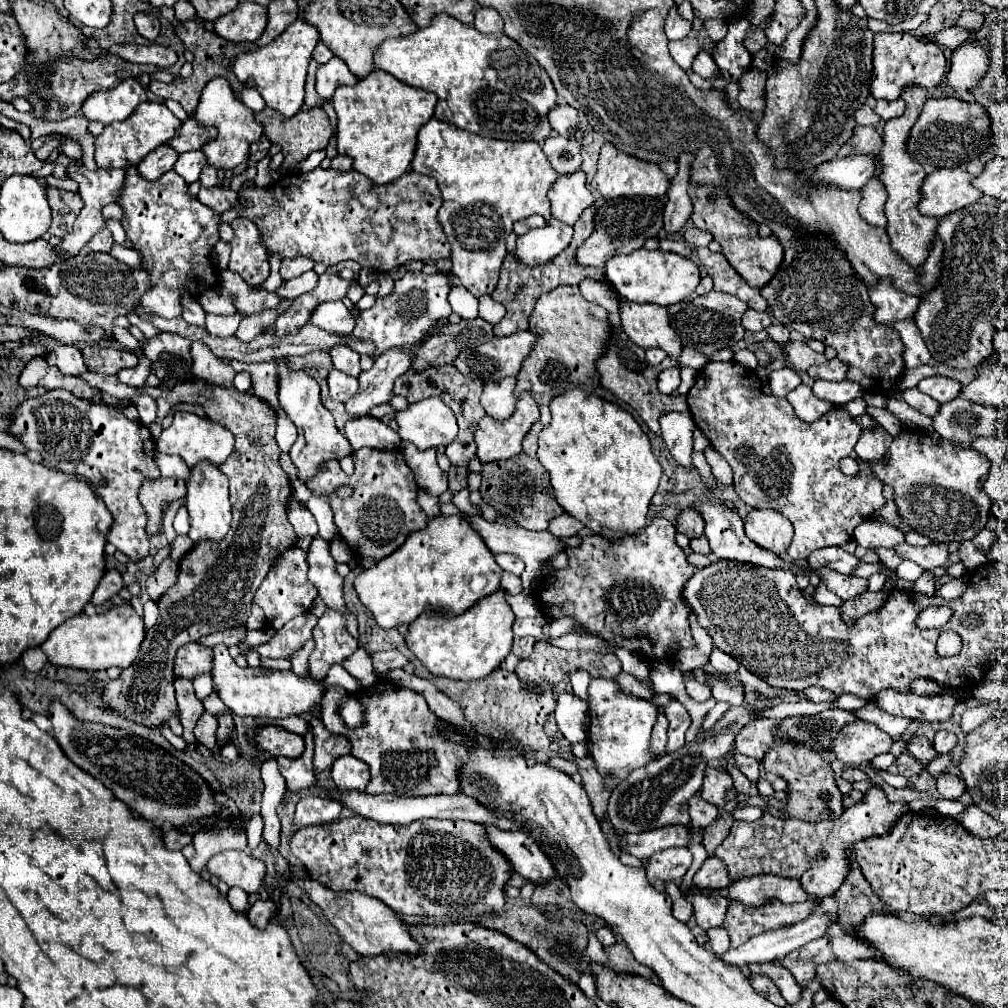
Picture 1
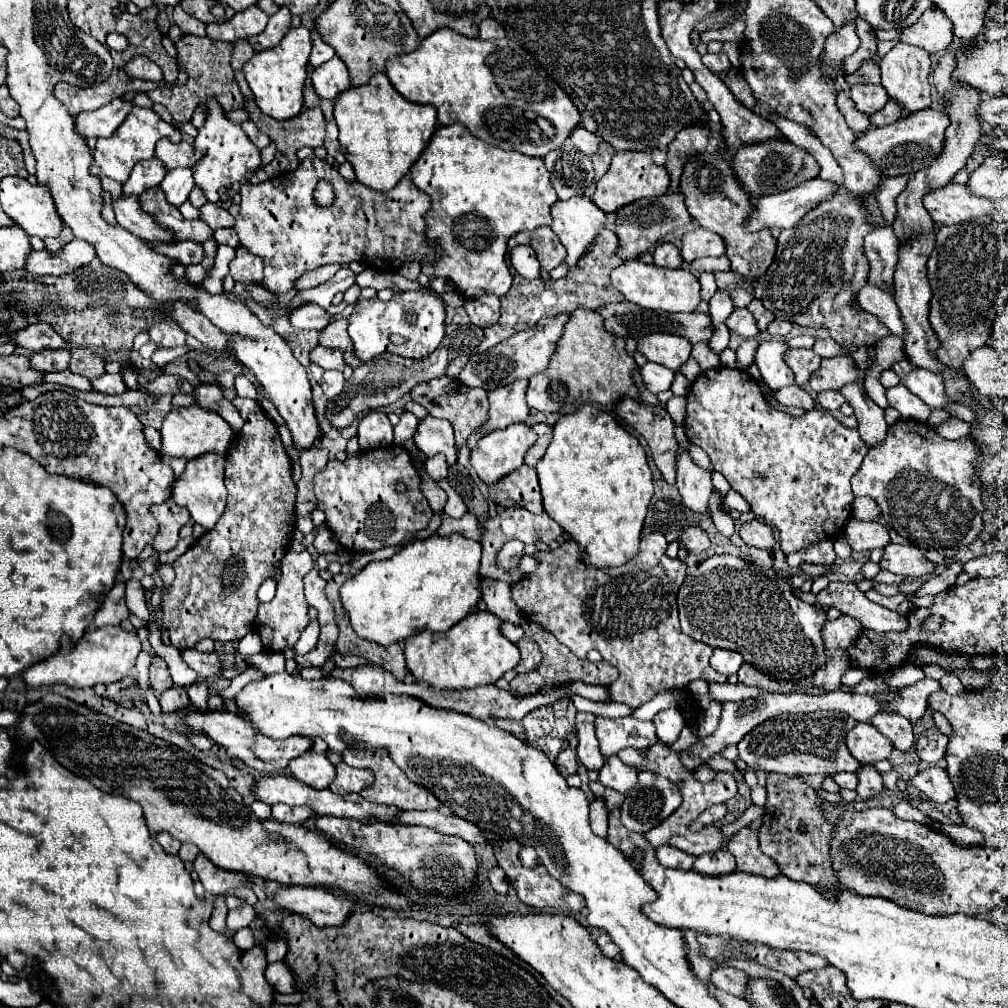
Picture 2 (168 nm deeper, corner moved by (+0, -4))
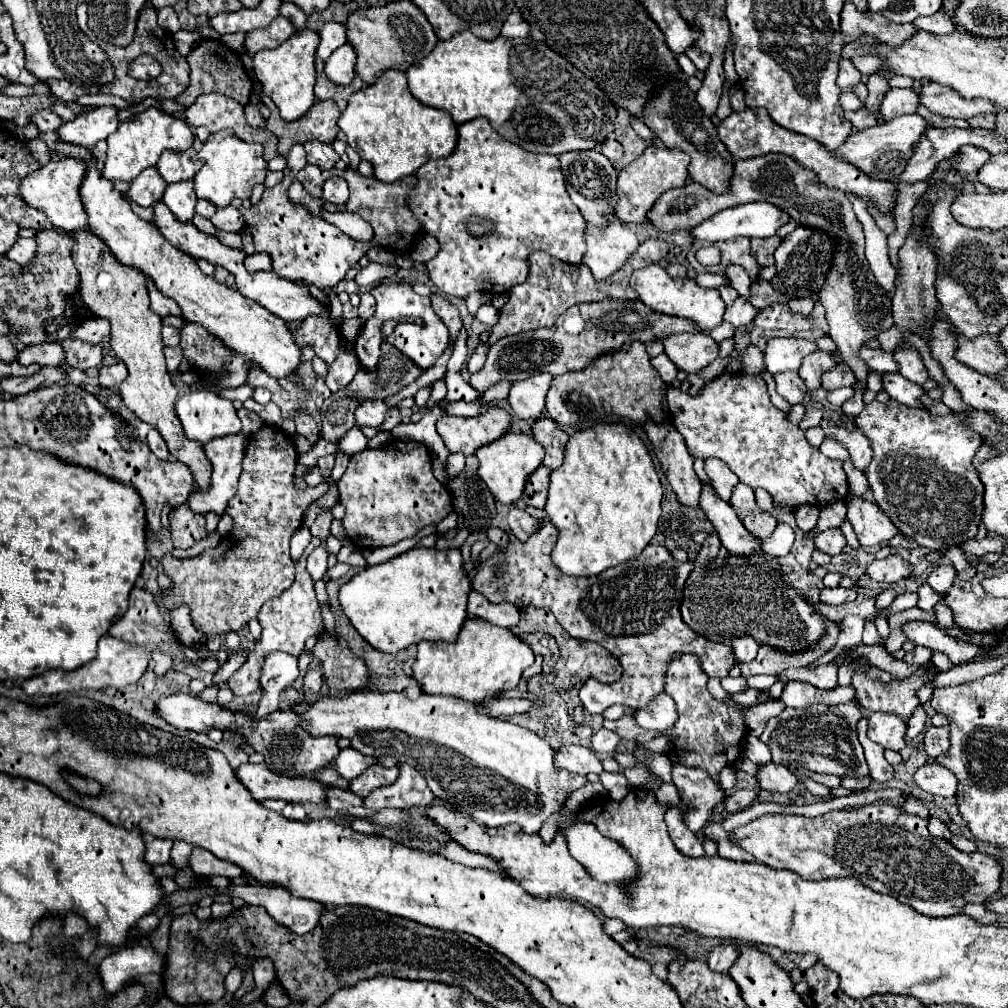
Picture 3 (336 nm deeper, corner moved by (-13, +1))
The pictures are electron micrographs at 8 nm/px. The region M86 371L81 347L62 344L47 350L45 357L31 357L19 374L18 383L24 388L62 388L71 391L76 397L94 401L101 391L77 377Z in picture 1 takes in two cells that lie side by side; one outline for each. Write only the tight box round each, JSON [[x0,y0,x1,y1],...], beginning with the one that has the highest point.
[[44,344,87,376],[18,356,101,401]]

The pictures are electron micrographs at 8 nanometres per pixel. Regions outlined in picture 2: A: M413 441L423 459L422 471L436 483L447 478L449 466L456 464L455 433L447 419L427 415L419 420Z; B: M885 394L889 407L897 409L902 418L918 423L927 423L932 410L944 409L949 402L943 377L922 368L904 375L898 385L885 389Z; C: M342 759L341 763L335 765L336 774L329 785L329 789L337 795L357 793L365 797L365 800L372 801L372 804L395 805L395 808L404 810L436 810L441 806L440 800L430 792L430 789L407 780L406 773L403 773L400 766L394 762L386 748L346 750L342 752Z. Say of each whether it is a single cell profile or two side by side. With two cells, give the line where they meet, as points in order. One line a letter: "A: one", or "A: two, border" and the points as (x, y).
A: two, border (424, 458), (440, 453), (448, 466)
B: two, border (900, 383), (917, 396), (933, 409)
C: two, border (343, 759), (347, 764), (368, 768), (373, 773), (373, 780), (359, 794)

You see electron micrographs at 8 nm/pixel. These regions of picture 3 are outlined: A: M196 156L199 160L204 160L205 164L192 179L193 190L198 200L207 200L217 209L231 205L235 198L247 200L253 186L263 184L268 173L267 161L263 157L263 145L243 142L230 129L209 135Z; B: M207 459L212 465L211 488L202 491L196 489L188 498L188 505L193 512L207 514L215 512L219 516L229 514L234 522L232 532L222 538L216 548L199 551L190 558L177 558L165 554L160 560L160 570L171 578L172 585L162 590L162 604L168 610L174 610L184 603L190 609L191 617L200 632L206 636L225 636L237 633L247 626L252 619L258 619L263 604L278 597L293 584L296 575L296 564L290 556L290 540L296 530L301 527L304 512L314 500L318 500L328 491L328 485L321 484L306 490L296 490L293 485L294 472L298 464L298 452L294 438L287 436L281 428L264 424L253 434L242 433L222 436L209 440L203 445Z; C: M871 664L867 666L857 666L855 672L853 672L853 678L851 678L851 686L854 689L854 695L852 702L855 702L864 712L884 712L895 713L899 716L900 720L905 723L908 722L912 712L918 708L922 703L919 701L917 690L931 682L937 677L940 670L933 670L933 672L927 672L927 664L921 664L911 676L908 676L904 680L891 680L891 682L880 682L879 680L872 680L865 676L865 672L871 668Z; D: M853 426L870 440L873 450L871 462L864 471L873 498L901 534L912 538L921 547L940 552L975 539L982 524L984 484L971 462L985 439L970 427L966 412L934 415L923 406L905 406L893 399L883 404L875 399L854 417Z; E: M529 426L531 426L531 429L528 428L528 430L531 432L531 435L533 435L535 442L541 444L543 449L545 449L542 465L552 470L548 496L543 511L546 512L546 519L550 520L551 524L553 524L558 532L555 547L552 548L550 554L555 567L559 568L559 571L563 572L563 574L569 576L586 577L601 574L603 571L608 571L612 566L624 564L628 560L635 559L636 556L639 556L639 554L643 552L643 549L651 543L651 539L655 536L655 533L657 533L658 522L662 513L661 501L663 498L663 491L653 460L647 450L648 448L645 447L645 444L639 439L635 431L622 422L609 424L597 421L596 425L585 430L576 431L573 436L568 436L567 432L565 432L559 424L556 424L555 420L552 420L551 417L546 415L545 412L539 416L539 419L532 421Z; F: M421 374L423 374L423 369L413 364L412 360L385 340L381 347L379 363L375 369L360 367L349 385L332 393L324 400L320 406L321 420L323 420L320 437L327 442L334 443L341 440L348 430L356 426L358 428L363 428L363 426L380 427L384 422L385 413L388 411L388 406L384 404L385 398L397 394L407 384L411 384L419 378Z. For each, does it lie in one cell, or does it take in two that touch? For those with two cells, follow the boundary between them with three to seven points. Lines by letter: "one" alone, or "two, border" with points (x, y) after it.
A: one
B: two, border (246, 435), (237, 488), (228, 500), (225, 512)
C: one
D: one
E: two, border (570, 436), (564, 449), (562, 463), (552, 470)
F: two, border (383, 401), (381, 399), (363, 401), (353, 412), (356, 425)

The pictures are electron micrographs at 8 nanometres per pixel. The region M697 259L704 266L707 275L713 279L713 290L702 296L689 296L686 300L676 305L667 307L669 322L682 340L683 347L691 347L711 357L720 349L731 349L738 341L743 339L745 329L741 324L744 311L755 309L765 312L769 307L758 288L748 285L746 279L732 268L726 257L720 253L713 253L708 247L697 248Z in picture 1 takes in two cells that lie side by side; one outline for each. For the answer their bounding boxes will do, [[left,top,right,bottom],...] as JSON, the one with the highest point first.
[[697,247,769,312],[667,290,748,358]]

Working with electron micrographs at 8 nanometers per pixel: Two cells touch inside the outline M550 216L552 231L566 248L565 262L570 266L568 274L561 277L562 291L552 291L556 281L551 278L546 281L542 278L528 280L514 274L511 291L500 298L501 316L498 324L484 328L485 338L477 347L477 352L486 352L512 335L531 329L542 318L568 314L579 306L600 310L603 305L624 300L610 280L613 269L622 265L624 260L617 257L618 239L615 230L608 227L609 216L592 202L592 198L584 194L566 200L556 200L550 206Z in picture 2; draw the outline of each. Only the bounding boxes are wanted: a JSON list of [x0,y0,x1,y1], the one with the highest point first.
[[550,194,609,267],[477,225,624,352]]

